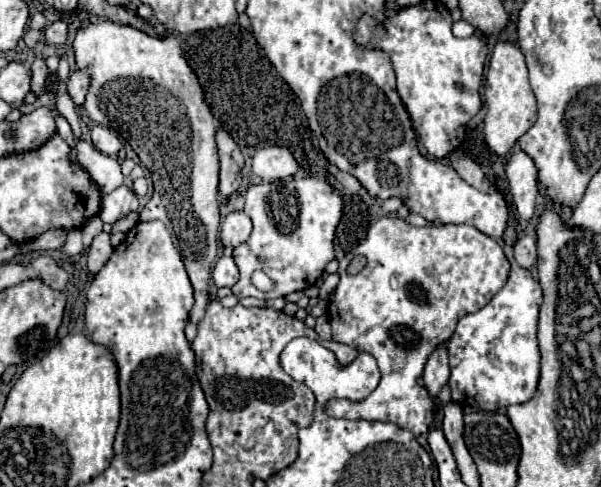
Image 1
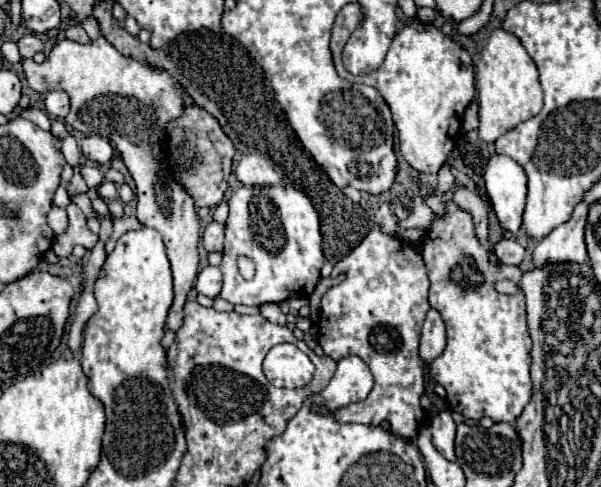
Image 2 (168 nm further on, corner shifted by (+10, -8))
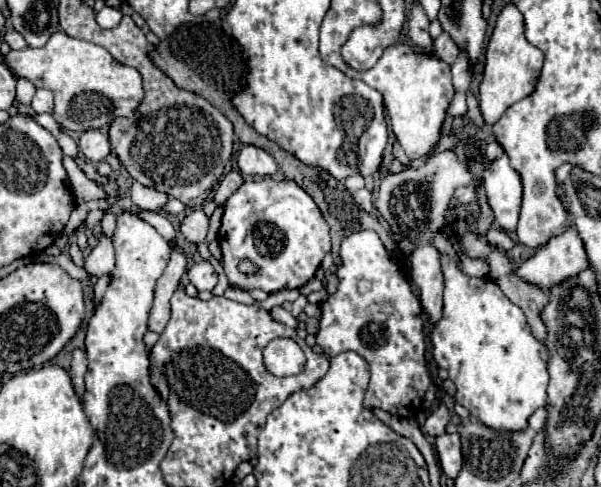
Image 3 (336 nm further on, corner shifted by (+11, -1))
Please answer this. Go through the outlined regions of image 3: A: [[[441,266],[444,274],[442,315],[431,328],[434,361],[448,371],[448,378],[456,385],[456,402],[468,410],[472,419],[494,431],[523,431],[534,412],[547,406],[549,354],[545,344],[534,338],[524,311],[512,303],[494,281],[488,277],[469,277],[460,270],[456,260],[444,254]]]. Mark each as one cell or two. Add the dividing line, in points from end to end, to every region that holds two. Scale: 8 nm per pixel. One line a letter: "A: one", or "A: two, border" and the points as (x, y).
A: one

